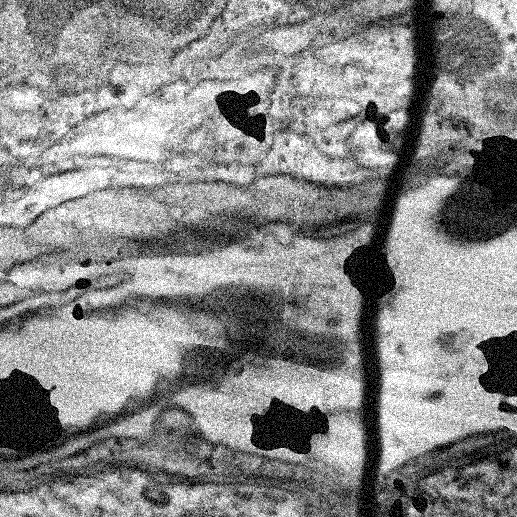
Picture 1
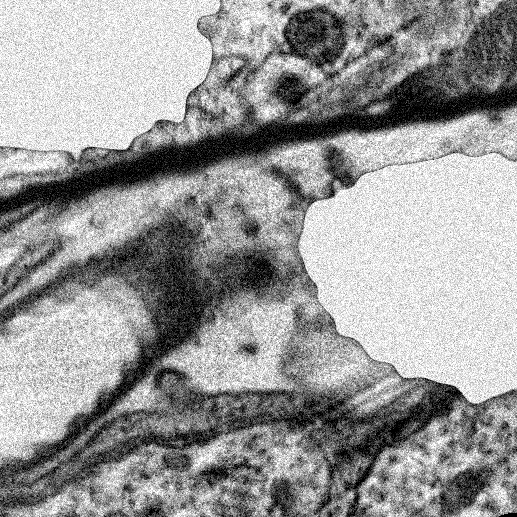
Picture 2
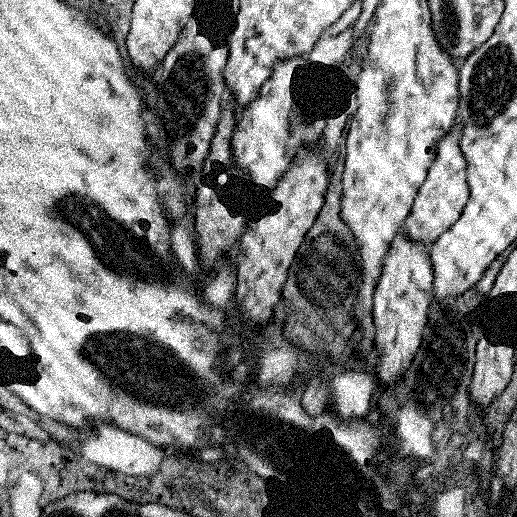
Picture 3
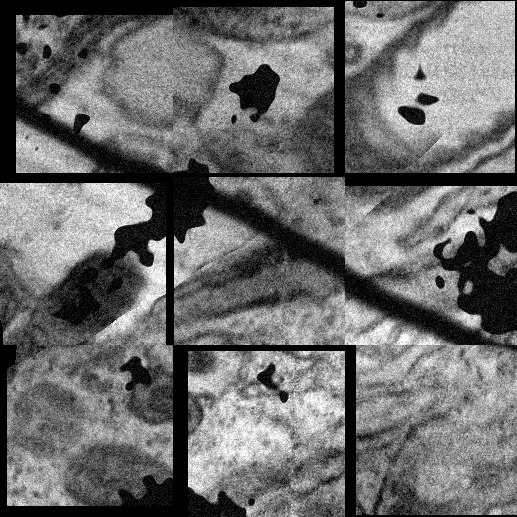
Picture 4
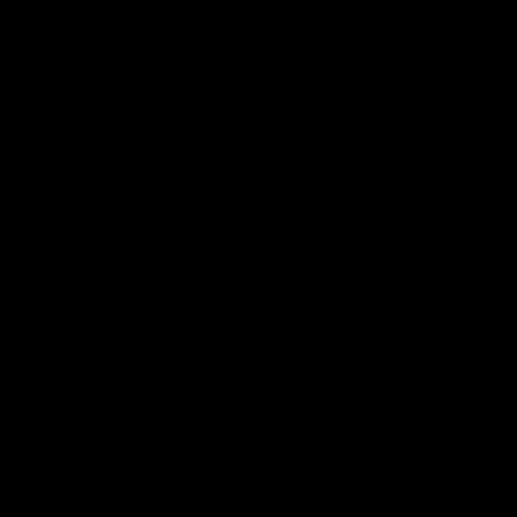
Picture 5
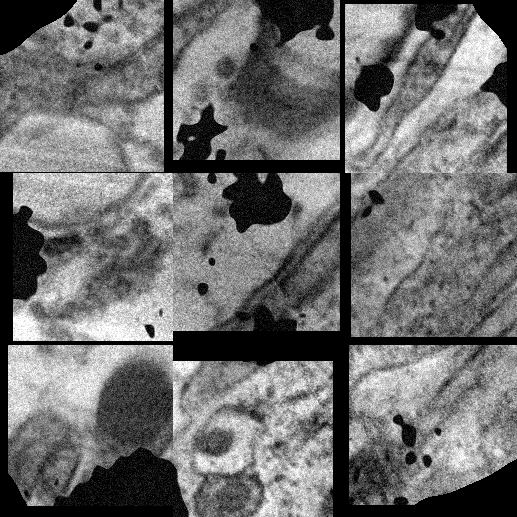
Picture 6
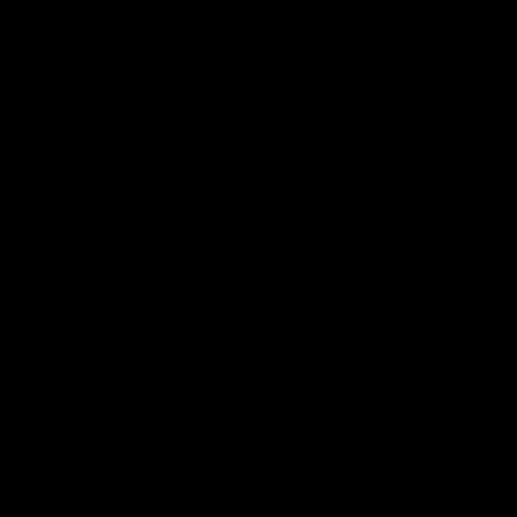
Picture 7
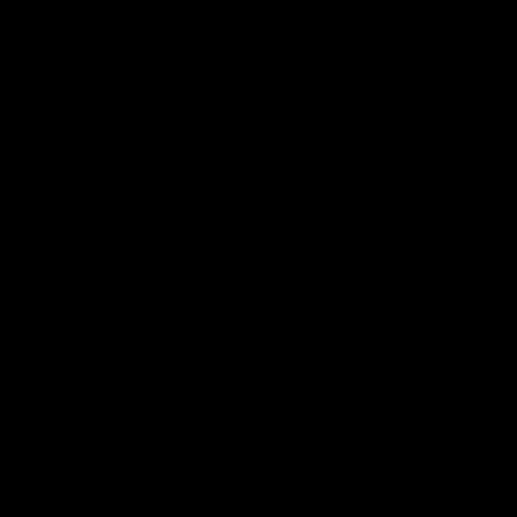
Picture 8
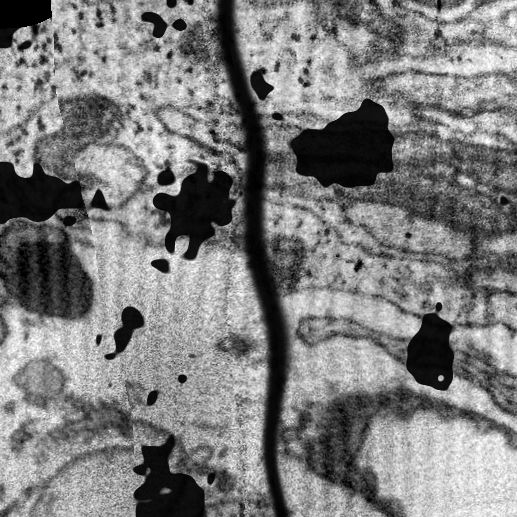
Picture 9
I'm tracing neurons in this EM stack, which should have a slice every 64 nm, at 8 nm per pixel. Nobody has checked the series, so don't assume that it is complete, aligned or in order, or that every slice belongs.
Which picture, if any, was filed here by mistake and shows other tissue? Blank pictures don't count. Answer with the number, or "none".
3

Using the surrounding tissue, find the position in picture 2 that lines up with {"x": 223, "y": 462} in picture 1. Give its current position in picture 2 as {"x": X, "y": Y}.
{"x": 228, "y": 409}

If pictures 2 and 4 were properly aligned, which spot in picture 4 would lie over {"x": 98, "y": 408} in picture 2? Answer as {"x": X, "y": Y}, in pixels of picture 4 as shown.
{"x": 421, "y": 28}

